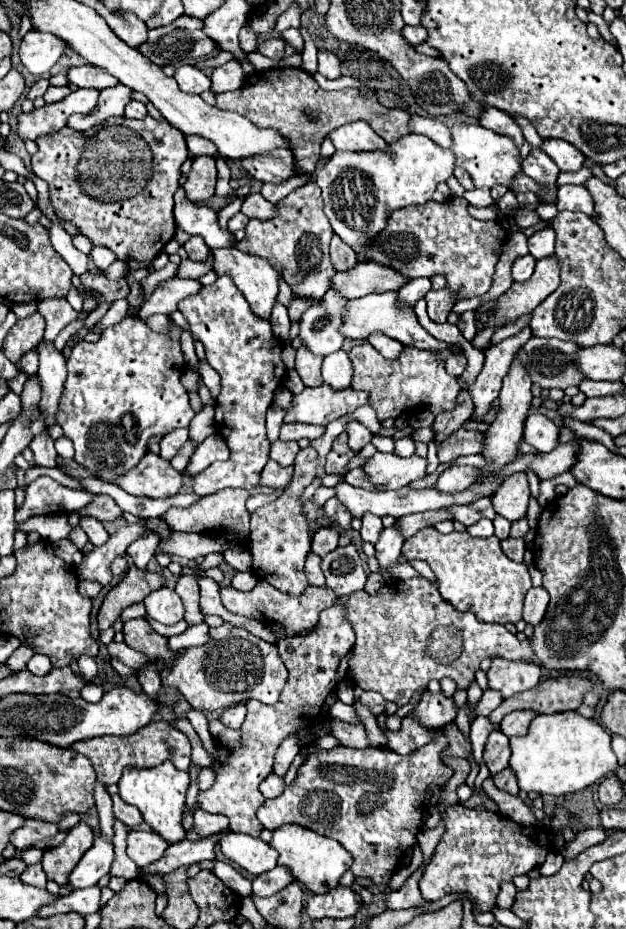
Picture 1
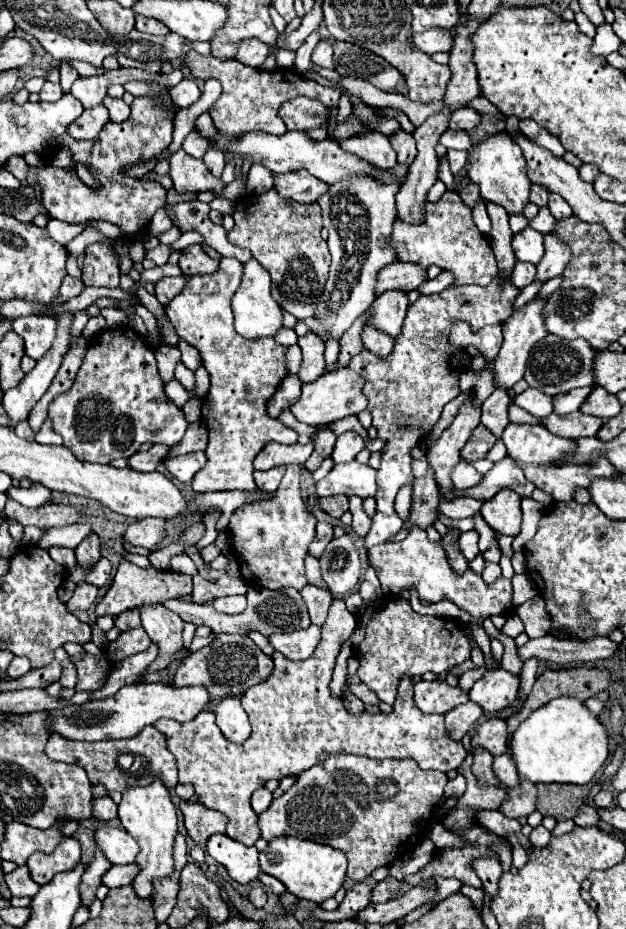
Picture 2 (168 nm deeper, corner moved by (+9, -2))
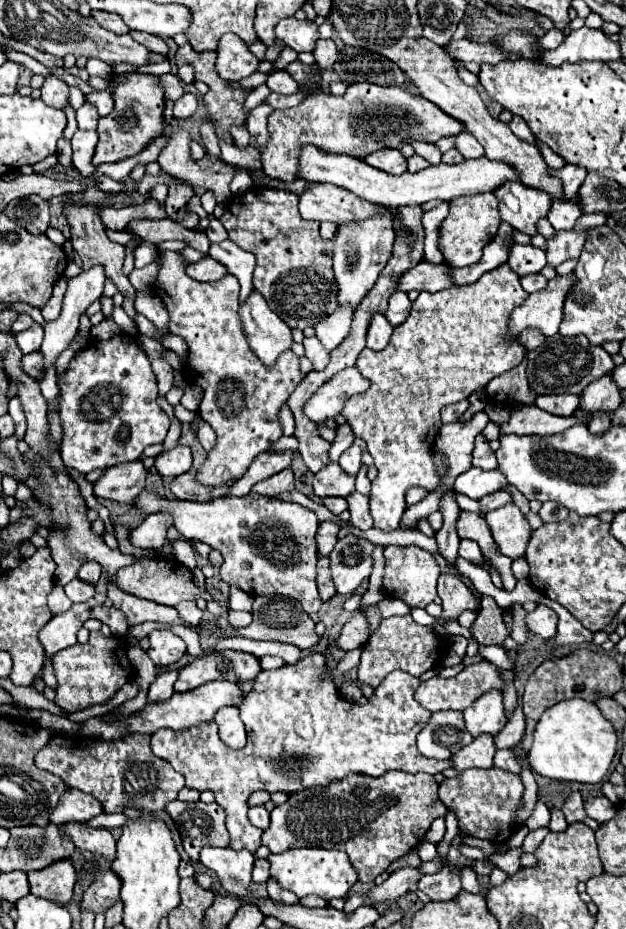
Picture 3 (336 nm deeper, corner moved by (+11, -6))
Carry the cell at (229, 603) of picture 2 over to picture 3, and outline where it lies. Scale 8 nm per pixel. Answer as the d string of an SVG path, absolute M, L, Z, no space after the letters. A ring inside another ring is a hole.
M231 610L229 612L229 624L235 626L235 628L245 628L251 624L251 614L249 612L235 612Z

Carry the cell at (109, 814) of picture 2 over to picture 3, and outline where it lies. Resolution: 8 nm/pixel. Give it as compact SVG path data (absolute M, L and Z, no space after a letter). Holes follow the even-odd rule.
M67 788L63 792L63 798L59 798L59 804L51 812L49 820L53 824L63 824L63 822L71 822L71 820L87 822L101 812L103 812L103 808L99 806L99 802L95 802L95 798L91 798L91 794L83 794L81 790Z

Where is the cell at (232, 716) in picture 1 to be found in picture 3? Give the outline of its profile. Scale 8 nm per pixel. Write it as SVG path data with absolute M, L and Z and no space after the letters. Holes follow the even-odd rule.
M235 706L221 708L215 714L215 722L219 726L219 736L227 746L231 746L235 750L243 748L245 728L243 728L243 722L239 718L239 708L235 708Z

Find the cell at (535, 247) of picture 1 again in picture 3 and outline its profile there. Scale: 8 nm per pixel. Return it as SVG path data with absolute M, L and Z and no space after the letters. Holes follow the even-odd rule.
M515 244L511 248L509 260L507 260L509 268L517 274L517 276L529 276L535 272L541 272L541 268L547 264L545 262L545 252L535 248L535 246L523 246L523 244Z

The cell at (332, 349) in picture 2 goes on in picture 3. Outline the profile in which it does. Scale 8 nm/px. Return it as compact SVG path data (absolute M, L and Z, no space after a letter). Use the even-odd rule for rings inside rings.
M349 304L339 306L323 322L319 322L319 326L315 326L317 338L323 342L323 346L327 346L327 350L335 350L349 336L353 312L355 310L351 310Z

